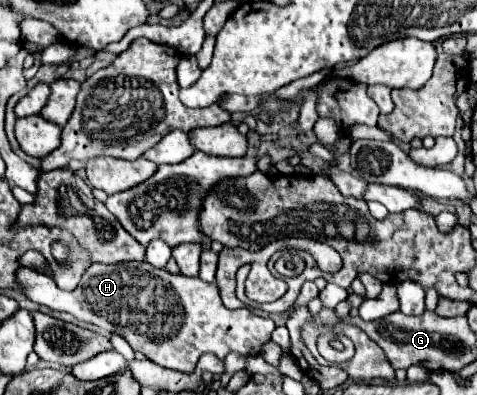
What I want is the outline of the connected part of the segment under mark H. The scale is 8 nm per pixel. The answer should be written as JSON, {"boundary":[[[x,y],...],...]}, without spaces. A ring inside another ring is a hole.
{"boundary":[[[148,262],[92,264],[74,292],[60,290],[50,276],[34,272],[32,268],[18,270],[18,282],[30,300],[120,334],[134,352],[142,352],[162,368],[186,374],[194,372],[196,362],[204,352],[212,352],[222,360],[228,352],[256,356],[274,330],[270,318],[256,316],[248,308],[228,310],[222,304],[214,282],[208,284],[200,278],[170,274]]]}

